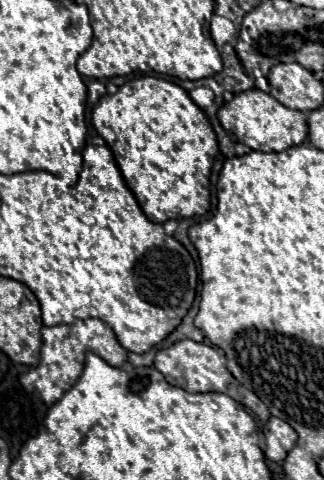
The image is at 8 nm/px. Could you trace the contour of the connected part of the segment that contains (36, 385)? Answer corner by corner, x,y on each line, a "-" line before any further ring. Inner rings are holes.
84,320
77,322
72,326
62,324
58,326
44,326
42,328
42,354
40,354
40,364
36,368
32,368
30,372
20,376
20,384
24,388
28,388
28,392
32,392
34,396
40,396
48,406
52,406
56,400
60,400
60,396
72,388
72,384
76,384
76,380
80,378
84,364
86,364
86,352
96,352
100,358
104,358
110,366
122,366
124,362
128,362
128,352
120,346
114,330
102,322
102,320

